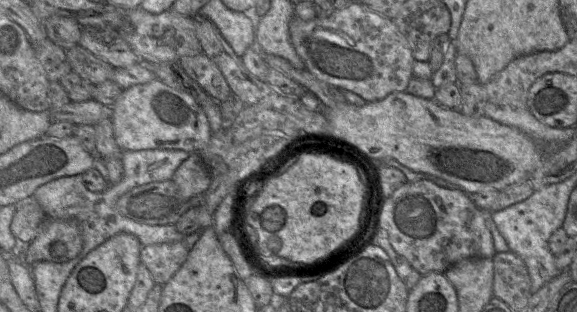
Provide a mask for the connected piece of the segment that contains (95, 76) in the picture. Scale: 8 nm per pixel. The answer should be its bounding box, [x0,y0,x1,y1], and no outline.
[65,44,115,85]

